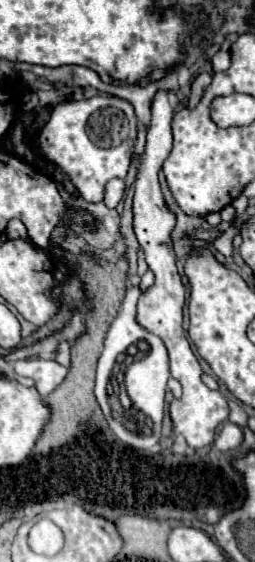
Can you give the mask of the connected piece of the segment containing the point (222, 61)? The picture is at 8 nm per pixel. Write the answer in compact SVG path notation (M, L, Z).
M220 50L220 52L216 52L212 56L212 68L214 68L214 72L226 70L228 66L230 66L230 54L224 54L224 50Z

